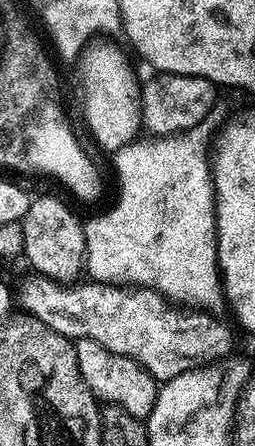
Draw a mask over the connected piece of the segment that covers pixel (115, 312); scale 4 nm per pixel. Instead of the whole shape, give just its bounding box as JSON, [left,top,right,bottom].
[27,278,234,382]

